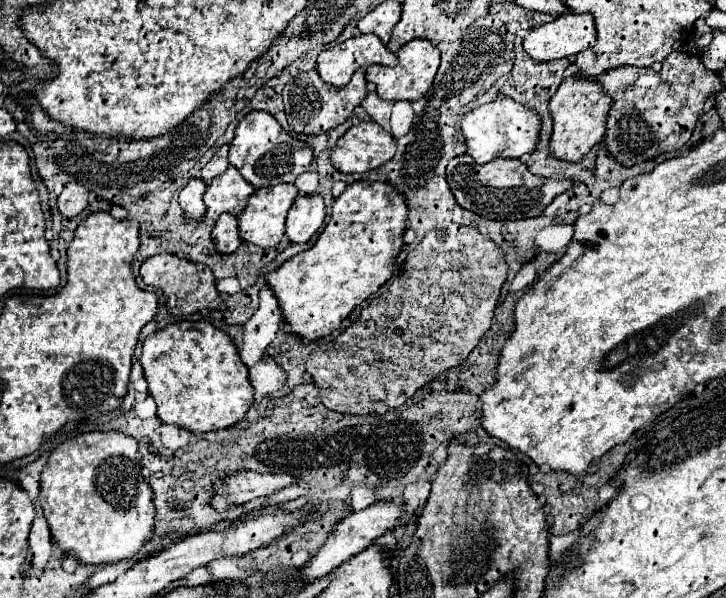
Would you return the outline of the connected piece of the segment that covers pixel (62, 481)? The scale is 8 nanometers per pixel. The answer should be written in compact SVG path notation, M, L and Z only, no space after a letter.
M92 431L72 437L58 445L48 457L40 481L40 505L50 525L54 543L66 555L74 555L80 563L114 563L130 559L154 533L152 489L140 475L138 441L120 431Z

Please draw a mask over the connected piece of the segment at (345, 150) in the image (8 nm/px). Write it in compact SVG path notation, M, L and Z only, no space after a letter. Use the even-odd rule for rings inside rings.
M374 121L350 127L332 149L332 165L340 173L366 173L396 153L394 137Z

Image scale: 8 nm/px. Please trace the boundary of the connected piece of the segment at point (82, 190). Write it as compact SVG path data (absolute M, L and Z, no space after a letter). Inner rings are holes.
M70 181L58 197L58 209L64 217L72 219L88 207L88 189L78 181Z

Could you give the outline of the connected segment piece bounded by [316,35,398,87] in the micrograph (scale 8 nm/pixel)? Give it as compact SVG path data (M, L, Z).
M358 35L342 45L322 51L316 59L316 71L328 85L344 87L354 71L368 63L394 67L398 57L390 53L376 35Z

